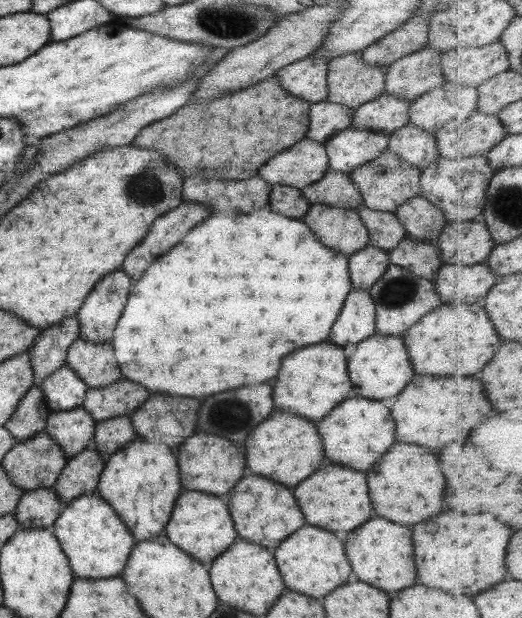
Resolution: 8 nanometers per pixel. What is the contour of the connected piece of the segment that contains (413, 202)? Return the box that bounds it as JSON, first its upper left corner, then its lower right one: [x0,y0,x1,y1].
[393,197,447,243]

